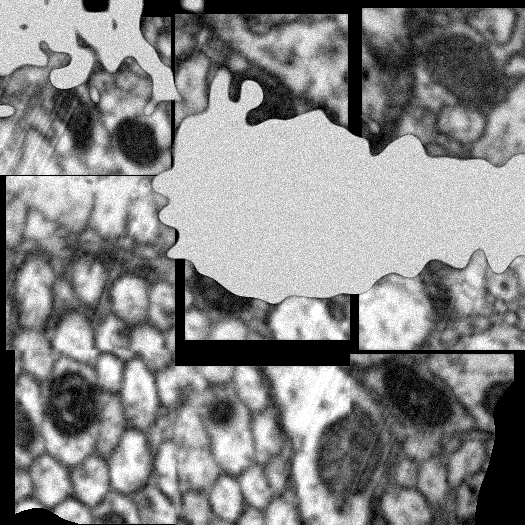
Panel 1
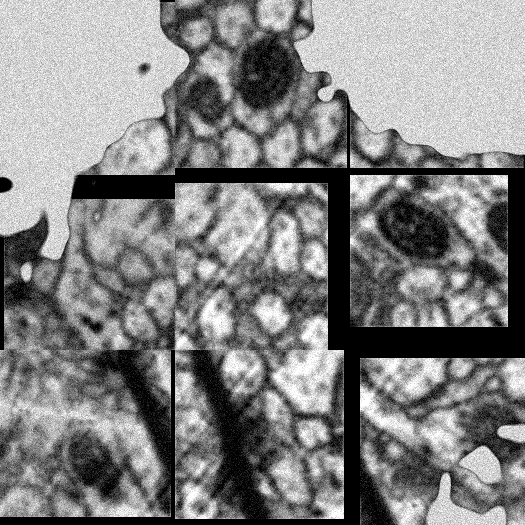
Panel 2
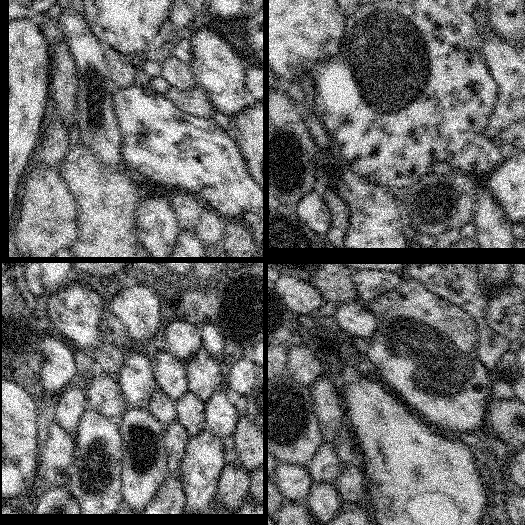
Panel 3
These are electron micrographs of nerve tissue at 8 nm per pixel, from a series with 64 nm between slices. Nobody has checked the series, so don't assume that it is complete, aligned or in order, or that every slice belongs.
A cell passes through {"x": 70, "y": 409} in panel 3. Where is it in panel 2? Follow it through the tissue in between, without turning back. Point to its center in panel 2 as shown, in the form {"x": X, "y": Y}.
{"x": 198, "y": 34}

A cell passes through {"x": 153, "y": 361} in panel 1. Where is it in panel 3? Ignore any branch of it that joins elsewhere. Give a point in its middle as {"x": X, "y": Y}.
{"x": 205, "y": 377}

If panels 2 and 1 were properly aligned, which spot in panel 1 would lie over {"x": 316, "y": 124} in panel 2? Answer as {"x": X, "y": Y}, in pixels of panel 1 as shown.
{"x": 124, "y": 453}

